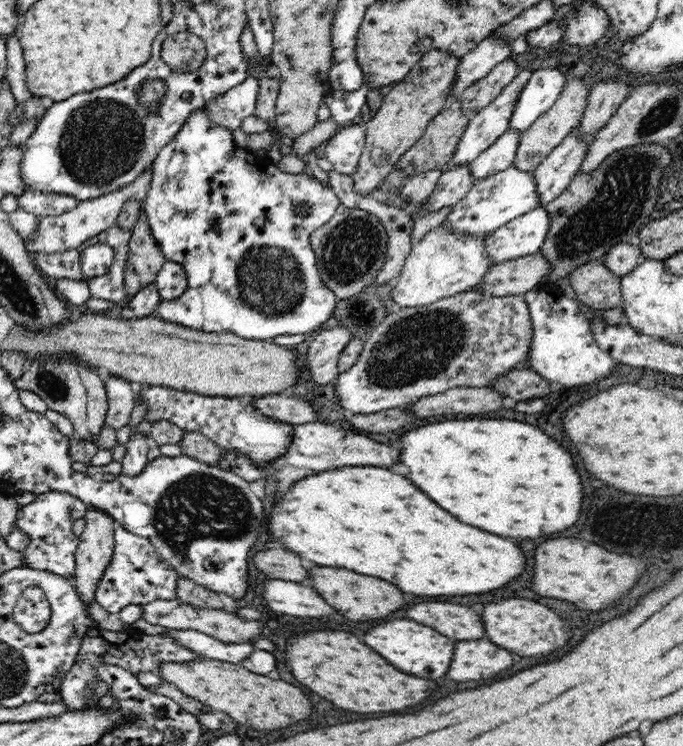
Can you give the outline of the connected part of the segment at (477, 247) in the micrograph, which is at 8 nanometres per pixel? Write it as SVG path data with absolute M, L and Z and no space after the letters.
M440 225L418 243L412 244L402 273L392 284L392 299L401 308L421 307L437 300L474 290L490 271L490 261L484 249L484 237L462 237Z

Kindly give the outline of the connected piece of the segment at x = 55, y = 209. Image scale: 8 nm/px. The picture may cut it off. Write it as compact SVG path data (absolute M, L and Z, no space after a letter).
M26 188L22 196L17 199L19 207L35 216L59 216L73 210L78 200L74 196L58 195Z

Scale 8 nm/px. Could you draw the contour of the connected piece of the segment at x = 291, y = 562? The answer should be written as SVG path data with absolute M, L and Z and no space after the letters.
M262 550L254 556L254 566L259 572L266 574L268 579L280 578L280 580L292 580L300 582L308 578L306 568L302 566L302 560L286 550Z

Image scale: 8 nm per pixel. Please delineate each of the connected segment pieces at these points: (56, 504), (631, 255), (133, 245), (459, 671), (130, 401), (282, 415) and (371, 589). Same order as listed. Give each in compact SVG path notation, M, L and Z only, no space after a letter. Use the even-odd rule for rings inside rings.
M58 491L36 495L32 503L20 506L14 528L22 531L30 539L24 550L18 550L22 557L20 567L44 570L58 576L73 578L79 536L72 533L72 525L79 518L85 518L87 510L88 505L78 497Z
M635 241L616 244L604 255L602 265L612 274L618 277L629 274L636 265L643 261L642 251L640 251Z
M142 206L140 217L131 230L129 257L125 267L127 292L135 295L148 284L155 282L166 261L167 258L152 234Z
M466 640L454 644L454 660L448 670L452 680L466 682L492 678L514 664L514 656L508 650L486 640Z
M114 375L108 376L103 384L109 398L104 427L109 426L118 431L130 420L137 396L137 385L121 376Z
M284 393L284 396L250 398L250 405L259 414L277 422L298 425L317 421L316 410L310 403L288 393ZM286 396L290 396L290 398L286 398Z
M312 568L310 582L312 582L312 588L316 588L316 592L332 608L342 612L352 622L366 622L366 620L390 616L392 612L400 610L404 604L404 596L394 584L386 580L378 580L374 576L362 576L356 572L348 572L344 568Z

